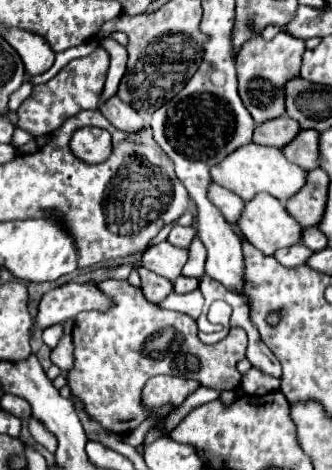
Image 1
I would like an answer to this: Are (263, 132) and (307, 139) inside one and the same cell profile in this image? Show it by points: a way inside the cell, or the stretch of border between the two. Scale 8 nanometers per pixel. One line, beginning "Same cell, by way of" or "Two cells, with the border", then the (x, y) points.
Two cells, with the border (281, 149), (283, 148), (283, 146), (286, 146), (289, 142), (291, 142), (291, 140), (294, 140), (297, 137), (297, 134), (302, 129)

